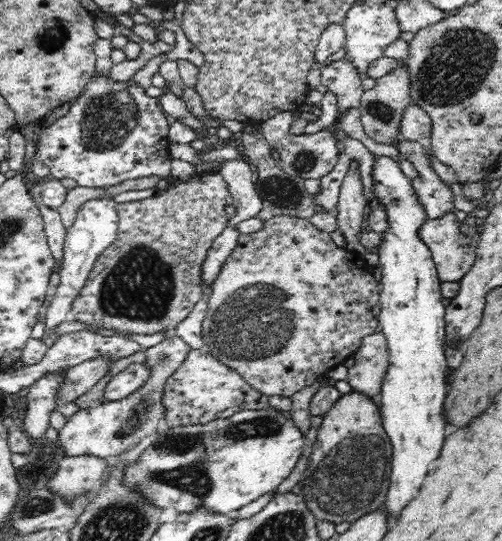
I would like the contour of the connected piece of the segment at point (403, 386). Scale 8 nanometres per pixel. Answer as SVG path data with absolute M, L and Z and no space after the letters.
M377 155L372 166L376 200L387 213L389 228L382 232L378 246L377 276L380 283L381 312L378 330L388 342L388 367L381 385L379 410L382 425L391 441L390 482L384 506L388 524L415 498L425 482L428 464L440 453L449 432L444 417L444 400L448 392L445 382L445 304L441 279L429 247L421 241L419 228L428 222L426 209L420 204L417 191L399 167L397 160Z

